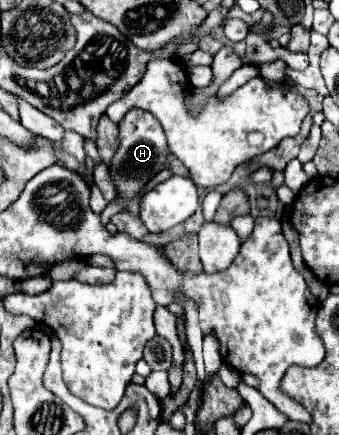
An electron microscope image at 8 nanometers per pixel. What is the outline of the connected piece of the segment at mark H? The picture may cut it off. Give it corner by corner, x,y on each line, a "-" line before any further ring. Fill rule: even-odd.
129,110
127,116
119,122
119,148
109,164
109,176
117,190
117,200
113,204
107,204
107,208
101,212
101,222
107,224
113,214
121,212
135,196
141,194
141,190
147,186
149,178
155,176
159,170
165,168
169,158
169,148
163,130
159,128
155,116
151,116
145,110

